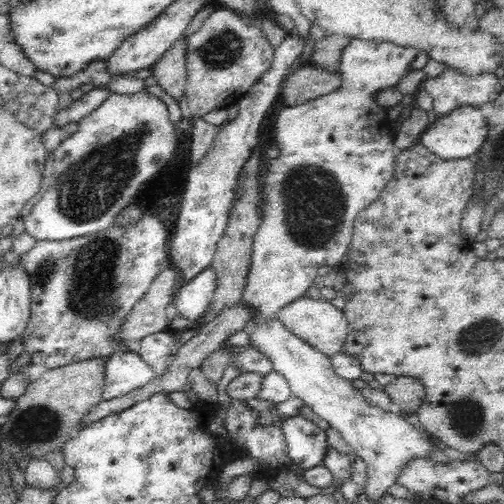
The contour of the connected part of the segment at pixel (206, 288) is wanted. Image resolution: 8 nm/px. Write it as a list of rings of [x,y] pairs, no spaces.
[[[208,266],[187,284],[177,288],[173,303],[177,315],[194,323],[209,307],[216,291],[217,275],[212,266]]]

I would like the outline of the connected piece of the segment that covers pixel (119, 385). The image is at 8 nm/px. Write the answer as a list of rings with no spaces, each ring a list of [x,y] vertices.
[[[118,351],[105,360],[103,400],[124,396],[155,377],[151,366],[134,351]]]

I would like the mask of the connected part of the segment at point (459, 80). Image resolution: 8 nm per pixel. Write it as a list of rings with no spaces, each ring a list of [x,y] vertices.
[[[446,68],[438,76],[423,80],[420,89],[432,97],[434,114],[438,118],[464,105],[480,107],[494,102],[498,94],[496,84],[498,77],[494,72],[466,76]]]

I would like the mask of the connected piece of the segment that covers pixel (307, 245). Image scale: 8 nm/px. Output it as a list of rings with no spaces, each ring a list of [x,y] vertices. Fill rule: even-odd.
[[[358,38],[351,40],[346,48],[342,51],[340,57],[339,75],[342,79],[340,88],[336,88],[334,92],[328,92],[320,98],[308,100],[304,104],[292,105],[291,107],[281,106],[279,114],[274,122],[275,139],[277,146],[280,149],[280,154],[275,159],[266,159],[262,172],[262,194],[263,202],[261,204],[261,223],[257,228],[254,236],[254,243],[252,248],[251,264],[249,265],[249,274],[247,277],[247,284],[243,291],[242,301],[245,306],[253,308],[252,324],[256,326],[258,322],[264,320],[274,320],[279,316],[280,308],[290,304],[297,298],[304,297],[308,288],[313,286],[313,281],[319,276],[318,269],[322,266],[330,266],[337,268],[343,258],[348,252],[350,242],[352,242],[352,232],[354,222],[358,212],[364,211],[369,204],[375,202],[379,196],[380,191],[392,180],[395,166],[396,166],[396,151],[394,144],[395,131],[393,130],[392,122],[387,118],[387,109],[380,106],[375,100],[375,94],[382,89],[394,87],[400,82],[400,79],[409,72],[409,66],[415,56],[420,53],[417,48],[404,48],[399,44],[392,44],[391,42],[378,42],[377,40],[360,40]]]

